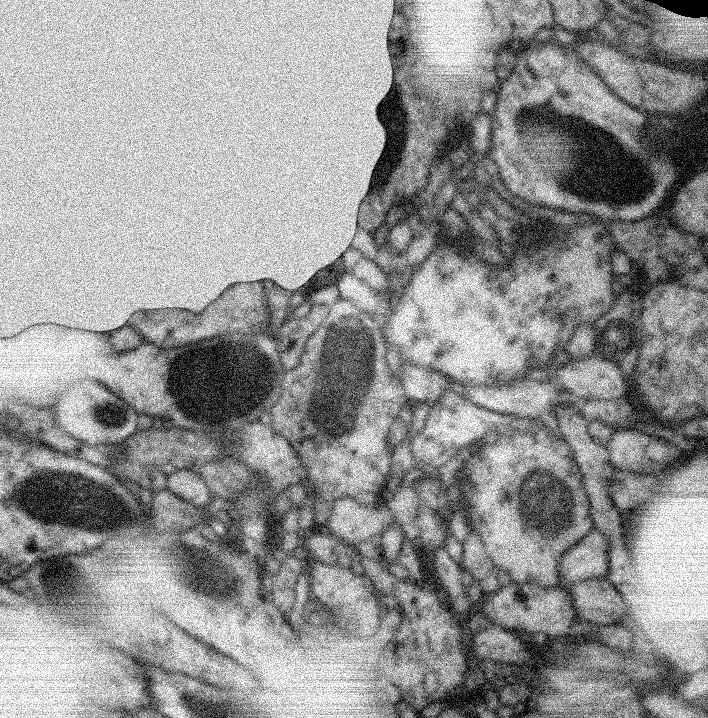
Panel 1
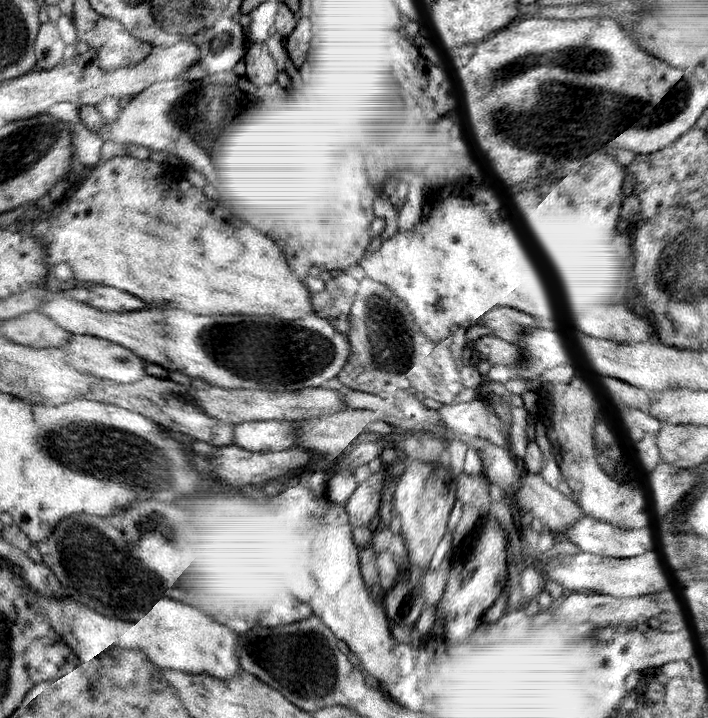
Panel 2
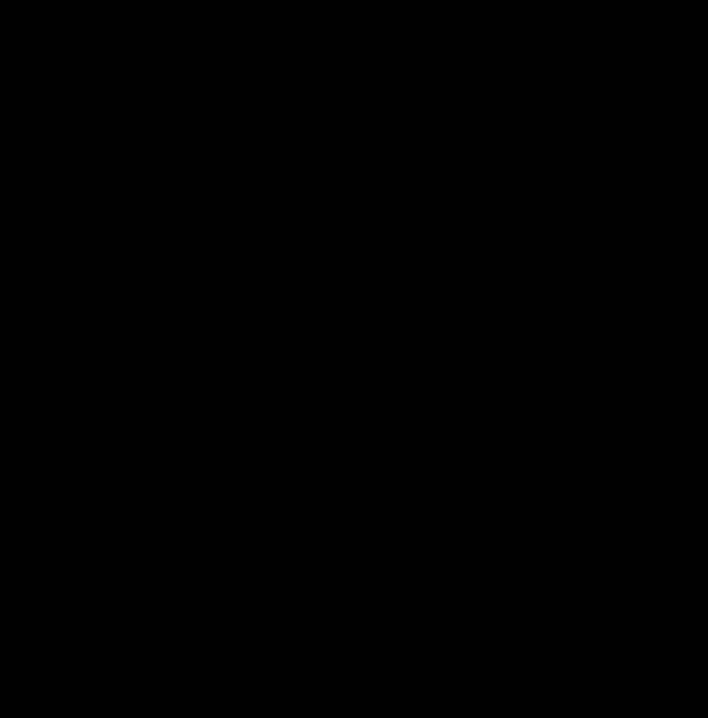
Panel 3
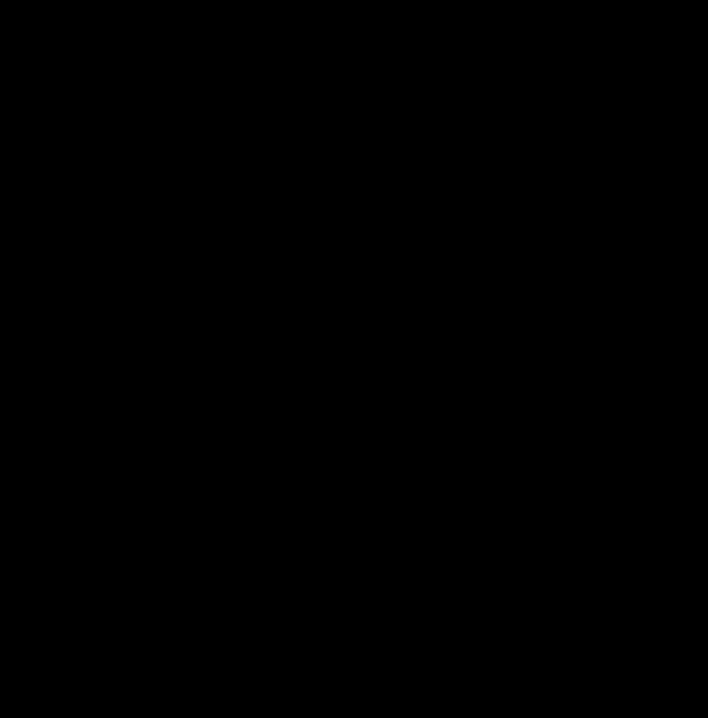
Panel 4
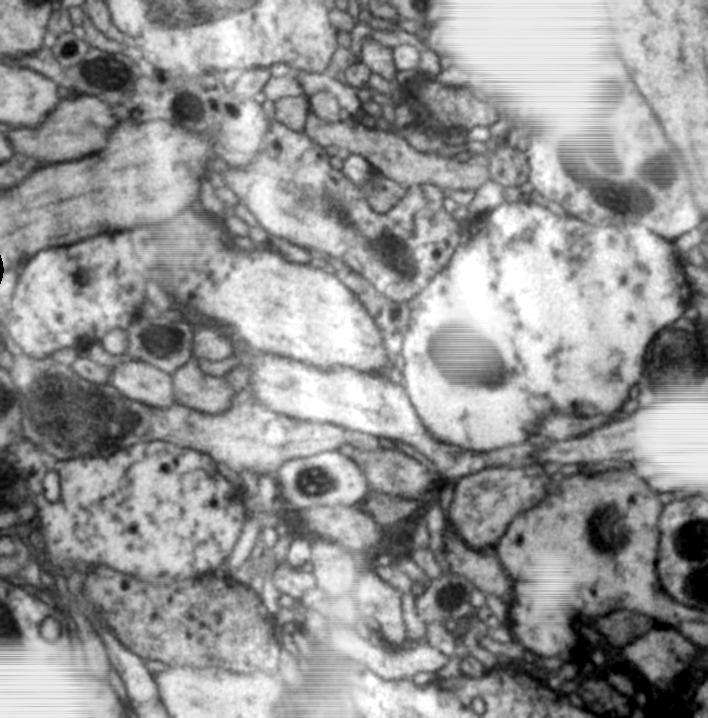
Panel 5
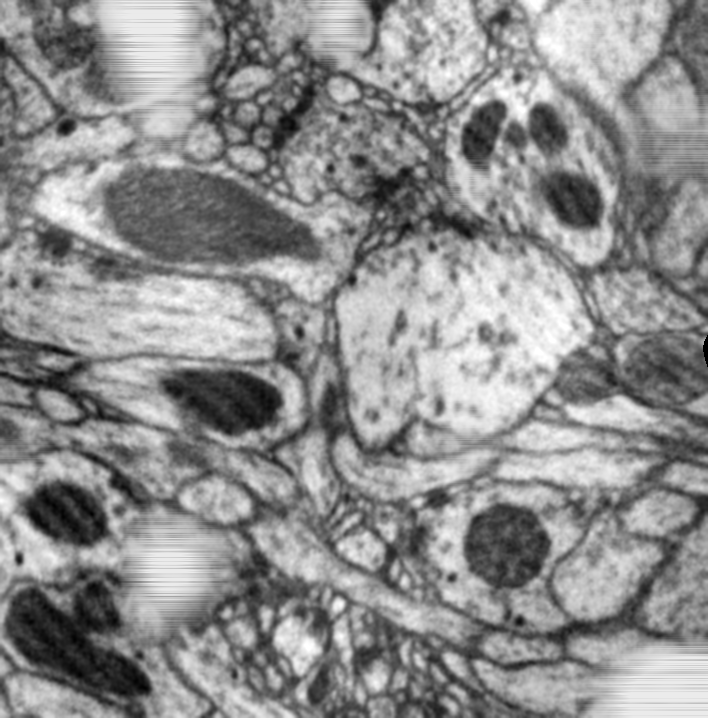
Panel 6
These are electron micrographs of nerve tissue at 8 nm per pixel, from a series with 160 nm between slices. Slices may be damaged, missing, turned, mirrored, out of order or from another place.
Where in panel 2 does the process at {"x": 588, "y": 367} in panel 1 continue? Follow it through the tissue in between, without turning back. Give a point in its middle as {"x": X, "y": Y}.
{"x": 613, "y": 323}

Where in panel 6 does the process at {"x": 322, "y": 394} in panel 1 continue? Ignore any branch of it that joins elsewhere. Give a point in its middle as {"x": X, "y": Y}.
{"x": 310, "y": 458}

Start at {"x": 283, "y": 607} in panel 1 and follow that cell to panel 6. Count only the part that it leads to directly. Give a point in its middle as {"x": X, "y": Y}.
{"x": 244, "y": 633}

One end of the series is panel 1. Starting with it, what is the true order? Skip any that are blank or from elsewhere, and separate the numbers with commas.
1, 2, 6, 5

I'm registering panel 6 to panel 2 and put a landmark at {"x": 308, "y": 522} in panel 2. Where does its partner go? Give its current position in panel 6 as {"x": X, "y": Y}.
{"x": 192, "y": 635}

